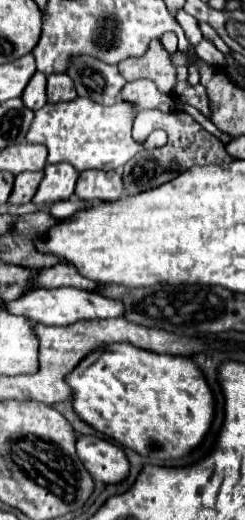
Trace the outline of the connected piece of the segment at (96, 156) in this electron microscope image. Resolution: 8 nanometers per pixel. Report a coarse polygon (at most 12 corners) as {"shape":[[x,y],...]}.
{"shape":[[87,98],[45,104],[27,142],[49,164],[117,170],[143,146],[131,136],[135,104]]}

